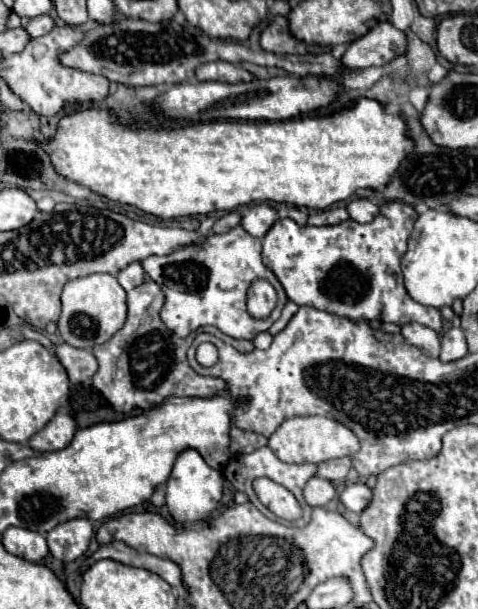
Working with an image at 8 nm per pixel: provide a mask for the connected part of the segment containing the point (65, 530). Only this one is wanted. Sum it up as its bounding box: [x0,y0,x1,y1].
[47,519,93,563]

